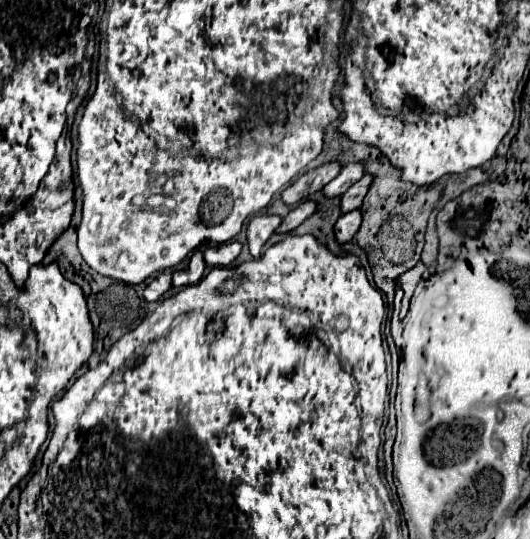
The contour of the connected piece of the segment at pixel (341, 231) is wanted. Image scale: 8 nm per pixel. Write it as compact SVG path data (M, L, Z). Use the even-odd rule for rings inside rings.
M349 211L345 215L341 215L335 223L335 239L337 243L347 243L355 237L355 233L359 231L359 225L361 225L361 211Z

